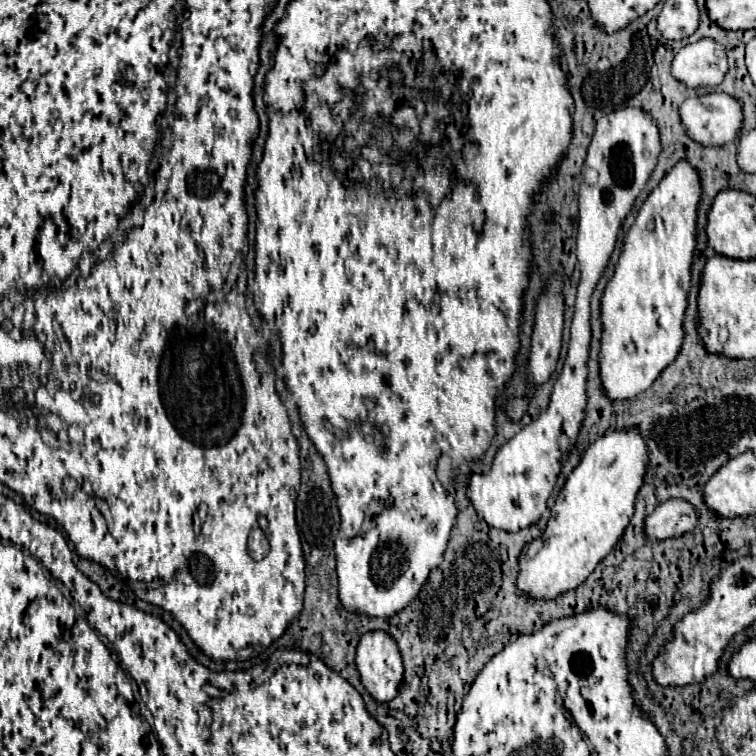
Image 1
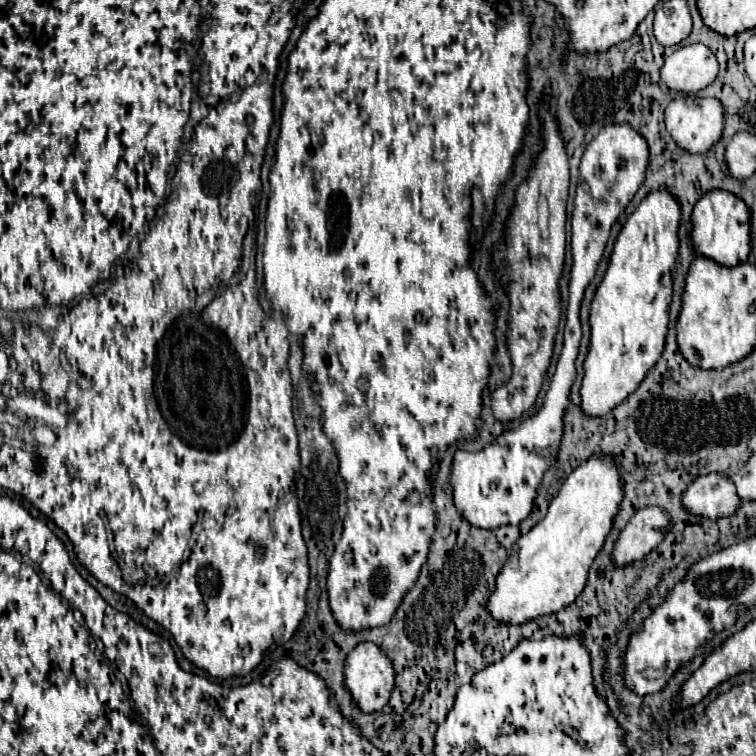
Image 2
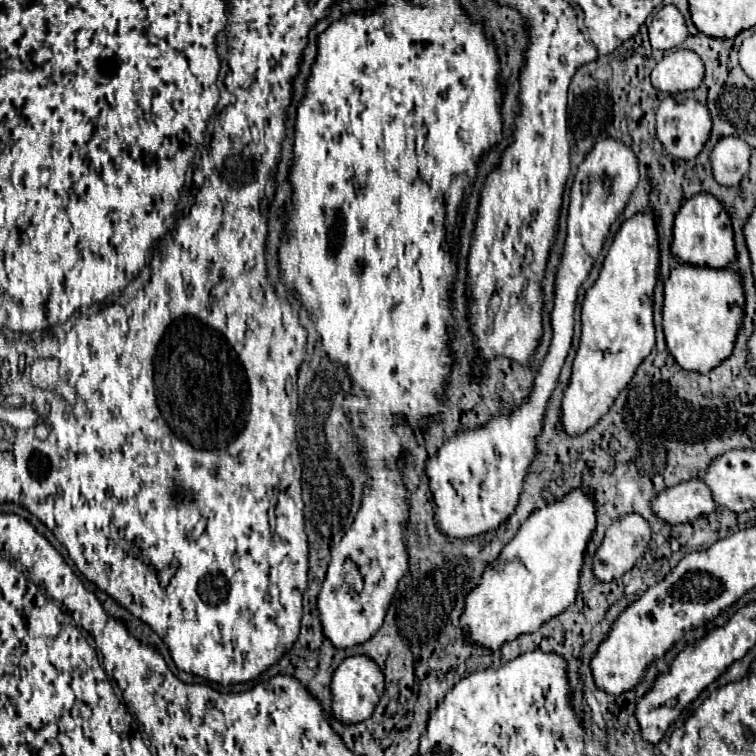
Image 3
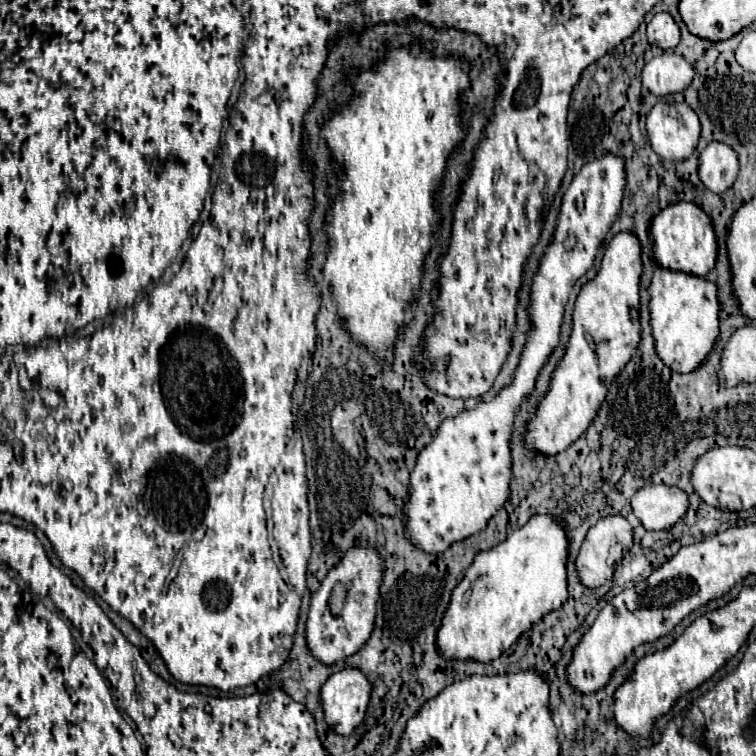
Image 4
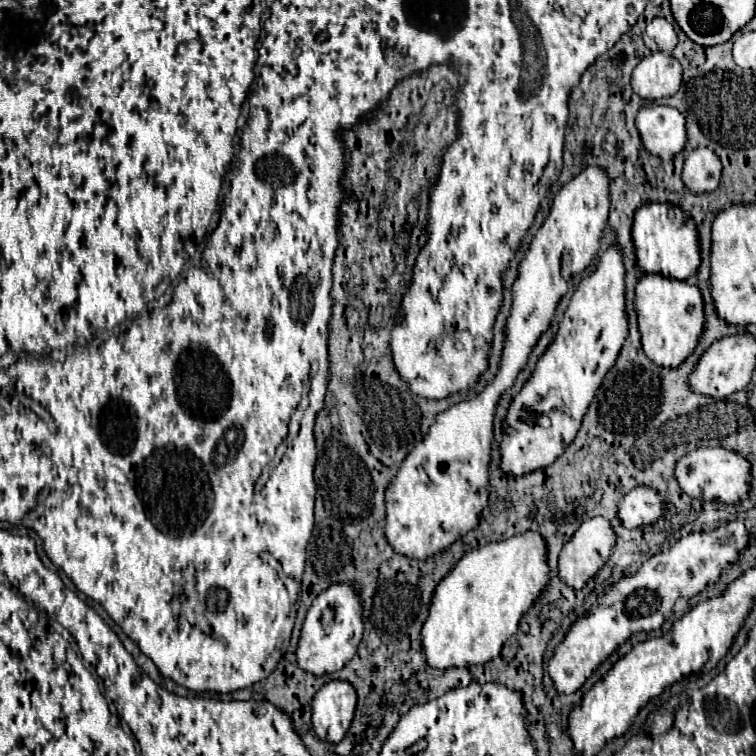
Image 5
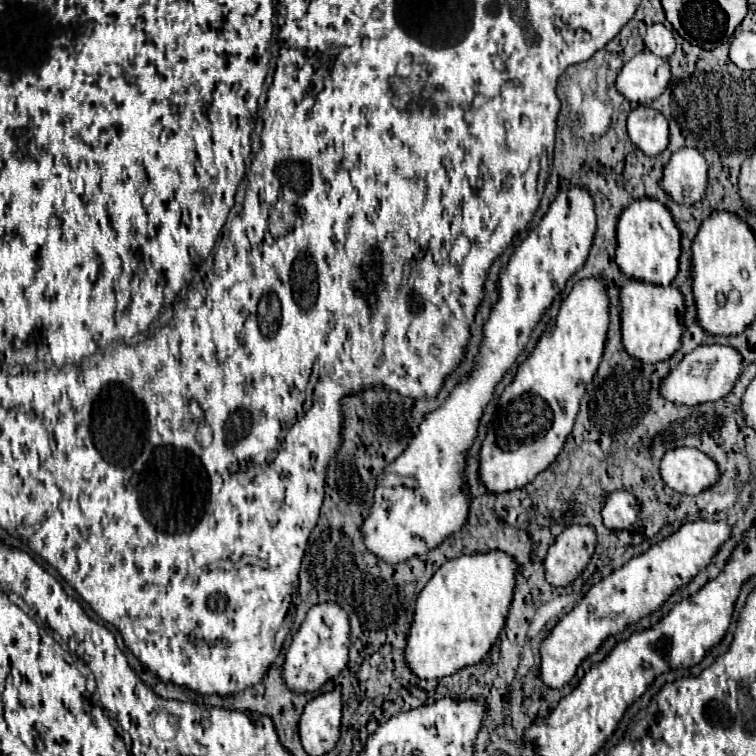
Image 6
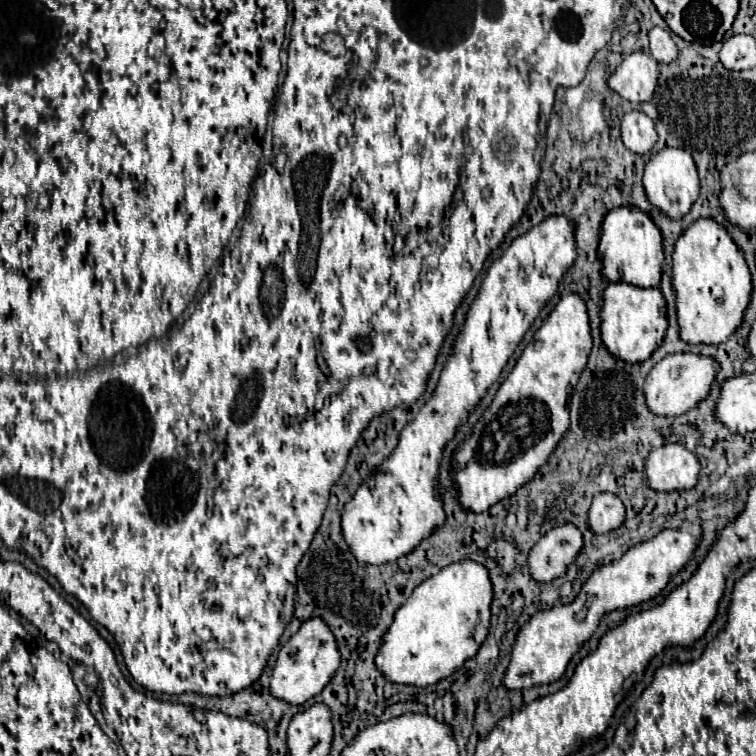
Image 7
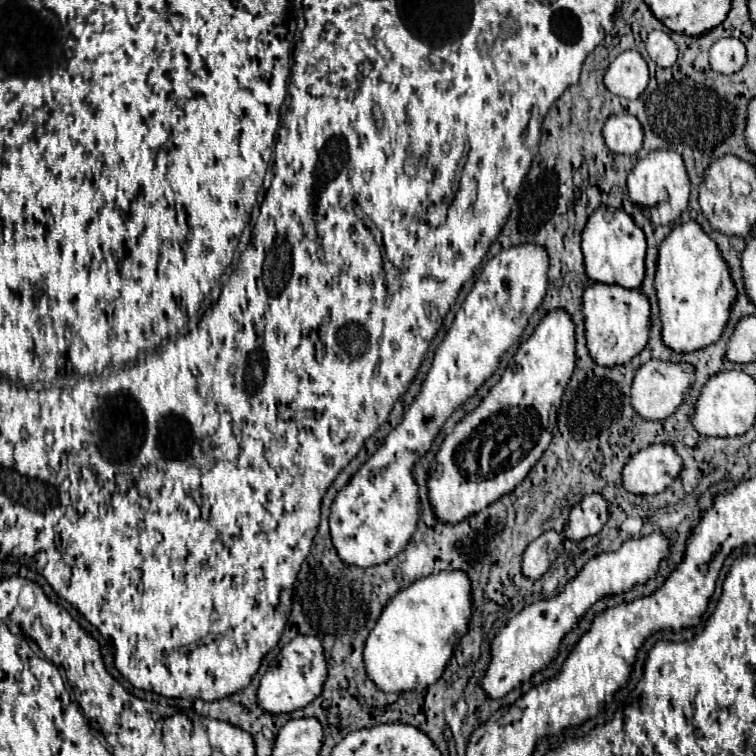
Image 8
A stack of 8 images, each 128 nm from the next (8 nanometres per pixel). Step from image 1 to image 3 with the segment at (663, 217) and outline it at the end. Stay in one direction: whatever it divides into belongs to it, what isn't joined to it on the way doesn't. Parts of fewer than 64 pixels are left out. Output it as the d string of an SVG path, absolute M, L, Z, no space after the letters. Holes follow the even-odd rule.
M636 214L622 222L604 258L598 280L586 290L580 314L580 346L560 406L560 422L568 436L584 434L608 412L618 392L632 380L636 368L654 346L652 292L658 268L658 232L654 218L656 214Z

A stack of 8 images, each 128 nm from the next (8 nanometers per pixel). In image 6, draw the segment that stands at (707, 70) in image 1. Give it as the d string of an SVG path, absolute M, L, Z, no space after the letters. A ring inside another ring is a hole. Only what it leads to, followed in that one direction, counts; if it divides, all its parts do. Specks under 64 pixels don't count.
M644 50L624 64L616 78L616 90L632 104L648 106L666 90L668 82L668 62Z

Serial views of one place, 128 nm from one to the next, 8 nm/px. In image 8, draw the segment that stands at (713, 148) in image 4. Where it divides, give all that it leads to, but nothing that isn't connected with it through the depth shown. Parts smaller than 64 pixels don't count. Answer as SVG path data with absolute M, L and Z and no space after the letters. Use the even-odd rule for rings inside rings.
M656 150L642 158L638 158L636 166L630 170L628 180L628 200L640 208L644 208L654 224L672 224L680 218L680 214L688 206L688 194L690 194L690 182L684 168L684 160L680 154L672 150Z

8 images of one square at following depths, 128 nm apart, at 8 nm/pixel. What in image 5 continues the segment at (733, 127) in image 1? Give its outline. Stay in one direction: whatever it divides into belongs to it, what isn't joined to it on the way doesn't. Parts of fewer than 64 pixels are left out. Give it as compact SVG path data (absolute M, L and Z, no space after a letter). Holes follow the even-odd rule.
M644 106L636 116L636 130L644 148L662 158L674 158L686 144L684 116L670 106Z

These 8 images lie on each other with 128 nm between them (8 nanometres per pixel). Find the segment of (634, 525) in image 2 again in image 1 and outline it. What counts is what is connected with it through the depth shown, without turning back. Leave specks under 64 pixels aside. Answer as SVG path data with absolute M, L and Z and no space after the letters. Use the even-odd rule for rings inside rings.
M672 498L656 506L644 520L644 536L650 540L668 540L690 532L696 526L696 512L692 504Z

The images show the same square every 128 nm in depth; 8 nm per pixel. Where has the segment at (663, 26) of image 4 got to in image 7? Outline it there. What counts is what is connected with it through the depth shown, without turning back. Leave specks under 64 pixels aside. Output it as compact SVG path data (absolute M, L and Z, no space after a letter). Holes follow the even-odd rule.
M652 28L648 32L648 38L650 38L650 54L656 62L670 64L678 58L678 48L676 48L672 36L666 30Z

